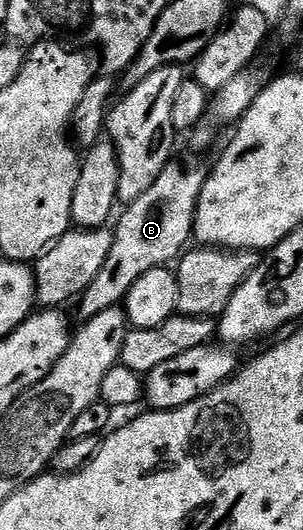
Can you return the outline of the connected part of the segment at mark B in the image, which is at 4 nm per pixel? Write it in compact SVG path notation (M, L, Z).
M171 162L166 165L160 178L156 178L156 182L152 182L140 198L136 198L136 202L121 209L122 217L120 212L118 225L116 220L112 228L112 250L108 250L108 258L104 258L100 274L92 278L77 301L76 307L83 321L96 318L96 314L104 314L104 310L109 308L119 307L125 301L128 290L136 286L136 278L140 278L140 274L165 268L183 255L194 235L194 215L207 175L207 165Z

